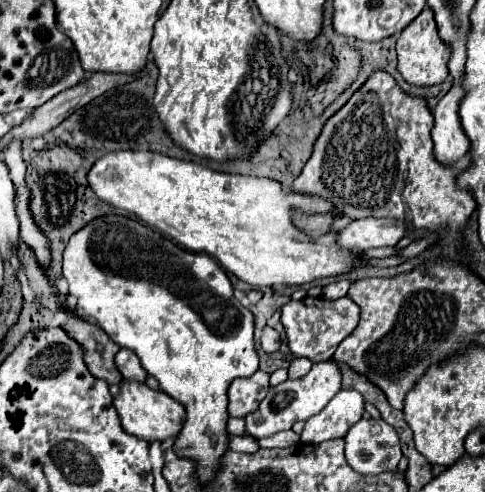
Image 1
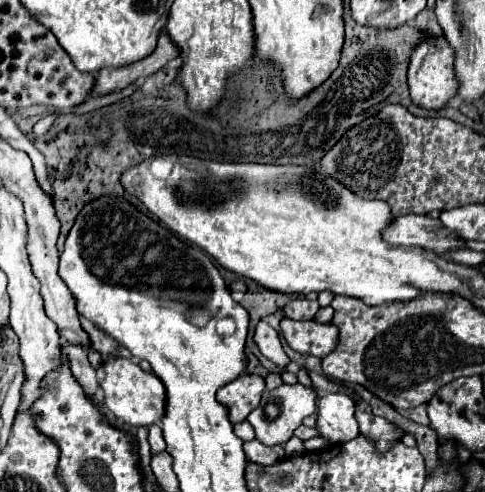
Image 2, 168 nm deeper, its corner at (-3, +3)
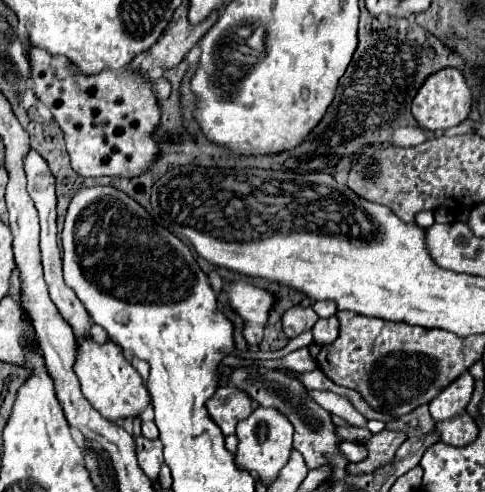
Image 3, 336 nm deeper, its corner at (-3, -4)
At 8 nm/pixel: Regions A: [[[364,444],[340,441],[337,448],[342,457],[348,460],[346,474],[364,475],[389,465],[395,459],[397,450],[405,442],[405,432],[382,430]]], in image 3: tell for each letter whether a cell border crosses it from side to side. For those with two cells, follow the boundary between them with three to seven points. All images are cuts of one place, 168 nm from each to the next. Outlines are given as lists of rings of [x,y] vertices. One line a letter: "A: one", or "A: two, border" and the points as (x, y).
A: two, border (364, 444), (366, 449), (365, 457), (357, 461), (348, 461)

